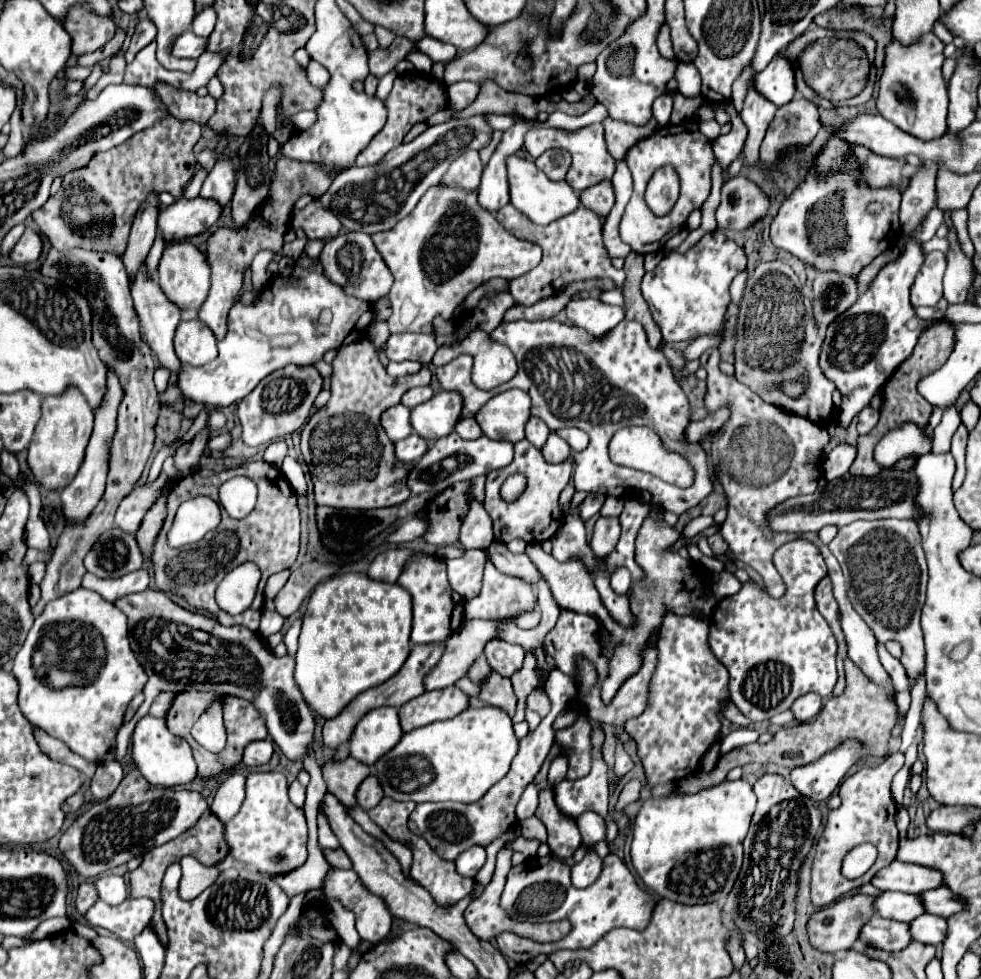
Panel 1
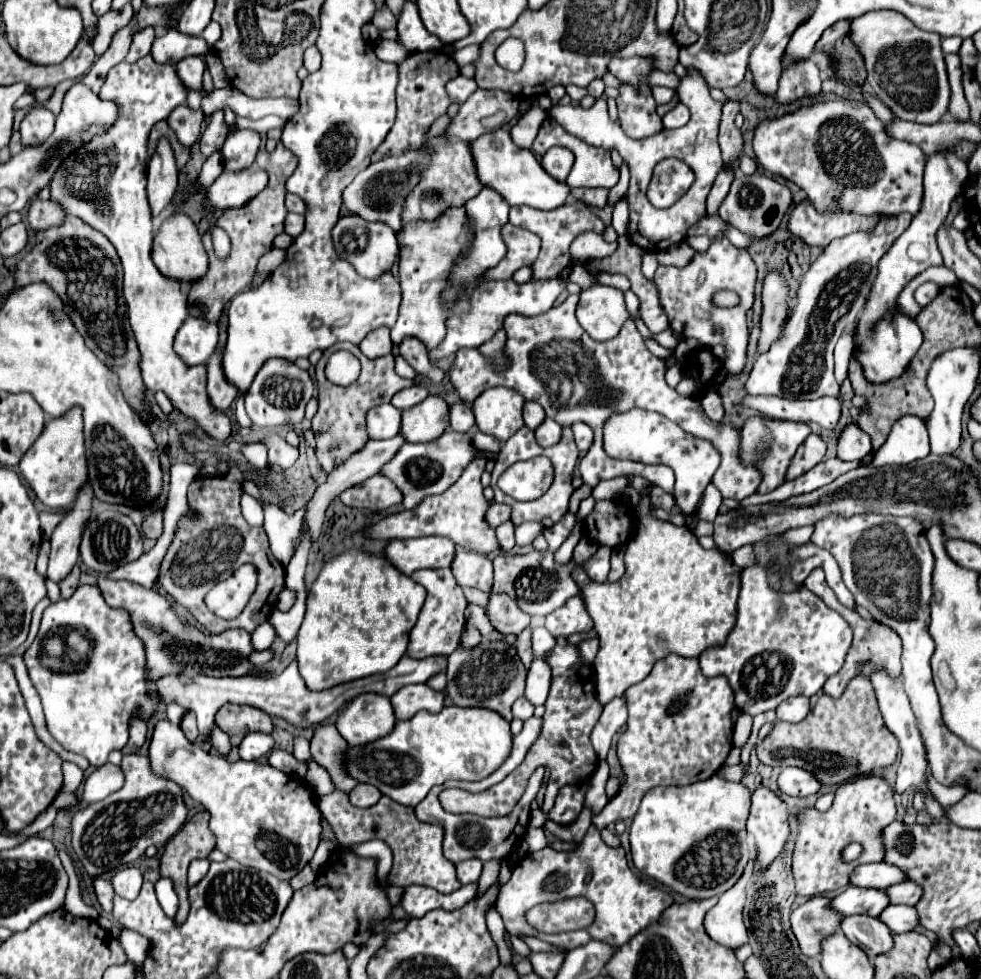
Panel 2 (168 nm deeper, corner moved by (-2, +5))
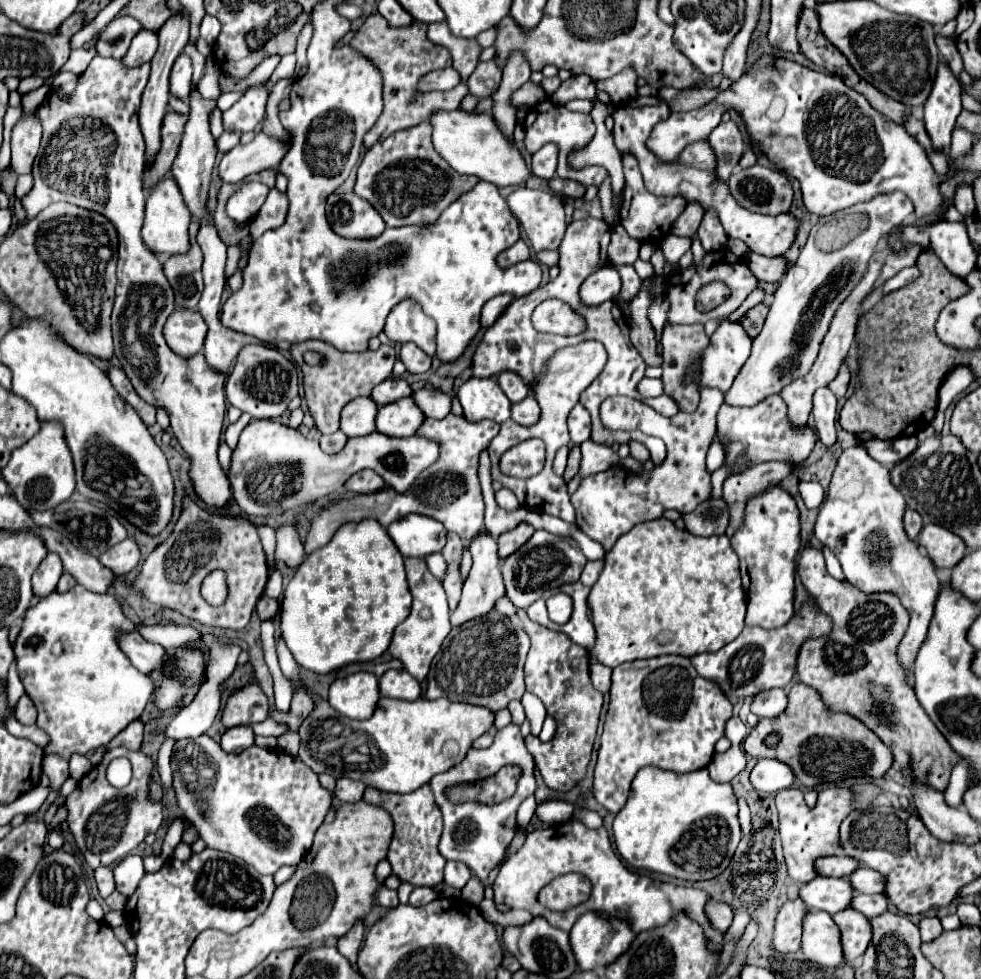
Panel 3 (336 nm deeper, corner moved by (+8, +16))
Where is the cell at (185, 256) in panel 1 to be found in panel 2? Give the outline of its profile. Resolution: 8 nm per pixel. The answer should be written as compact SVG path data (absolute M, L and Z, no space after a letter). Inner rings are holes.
M175 213L161 223L159 233L155 235L153 241L151 255L153 255L153 263L165 277L181 279L181 283L195 283L197 279L203 279L203 275L209 269L209 255L201 243L201 235L197 233L195 223L183 213Z

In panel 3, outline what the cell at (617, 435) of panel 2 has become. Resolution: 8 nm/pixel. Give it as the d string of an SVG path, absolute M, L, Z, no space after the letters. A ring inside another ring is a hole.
M703 388L699 408L693 414L675 414L671 418L661 416L651 406L641 400L627 396L613 396L601 404L601 420L607 428L639 428L649 436L665 440L667 456L653 470L635 474L625 468L611 468L595 476L587 476L571 502L577 510L577 524L583 534L599 542L605 552L609 552L615 540L629 532L635 524L645 520L661 518L665 510L677 510L681 514L693 512L701 502L711 498L711 476L705 466L707 448L717 434L717 412L723 404L723 392L717 388ZM643 504L643 506L635 506ZM647 508L647 510L635 510Z

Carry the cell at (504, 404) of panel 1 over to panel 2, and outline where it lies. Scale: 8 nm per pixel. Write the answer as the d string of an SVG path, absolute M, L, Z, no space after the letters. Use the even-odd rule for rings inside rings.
M509 387L487 389L473 403L477 427L485 435L493 435L501 443L505 443L525 425L523 405L525 397L515 389Z

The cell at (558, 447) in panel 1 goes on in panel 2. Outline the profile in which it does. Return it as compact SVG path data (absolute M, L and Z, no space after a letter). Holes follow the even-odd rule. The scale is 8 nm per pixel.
M545 419L545 423L541 423L537 429L535 429L535 439L541 447L553 447L557 445L557 441L561 441L561 425L555 423L553 419Z

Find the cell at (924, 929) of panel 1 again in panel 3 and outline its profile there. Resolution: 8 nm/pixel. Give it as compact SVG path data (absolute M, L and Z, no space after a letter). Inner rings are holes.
M855 894L849 906L859 910L867 918L873 918L879 916L879 912L887 910L887 898L885 894Z

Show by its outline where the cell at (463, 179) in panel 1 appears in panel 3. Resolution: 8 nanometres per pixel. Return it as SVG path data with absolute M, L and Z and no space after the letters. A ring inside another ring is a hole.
M423 122L379 140L371 146L357 170L355 194L375 206L387 226L409 226L433 222L439 214L457 200L463 192L469 192L479 182L477 176L463 176L455 172L431 144L431 124Z

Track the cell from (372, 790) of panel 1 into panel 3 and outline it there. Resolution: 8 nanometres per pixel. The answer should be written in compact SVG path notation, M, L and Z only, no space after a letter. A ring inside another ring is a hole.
M339 778L335 784L335 798L339 802L359 802L363 798L363 790L365 790L363 782Z

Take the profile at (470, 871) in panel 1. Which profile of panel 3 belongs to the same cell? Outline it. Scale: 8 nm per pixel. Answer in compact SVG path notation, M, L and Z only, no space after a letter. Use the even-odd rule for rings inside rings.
M447 862L447 866L445 866L445 884L447 886L461 890L469 878L471 878L471 872L465 868L465 864Z

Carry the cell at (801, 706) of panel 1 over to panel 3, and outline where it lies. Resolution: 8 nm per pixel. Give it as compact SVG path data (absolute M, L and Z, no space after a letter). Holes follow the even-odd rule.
M773 688L767 692L759 692L751 702L751 712L759 718L775 718L787 706L787 694L783 688Z

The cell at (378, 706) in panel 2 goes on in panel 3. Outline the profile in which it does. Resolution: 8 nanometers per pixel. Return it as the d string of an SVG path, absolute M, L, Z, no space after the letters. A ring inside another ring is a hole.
M355 672L343 680L335 680L329 688L331 706L353 720L367 720L379 700L377 676L371 672Z

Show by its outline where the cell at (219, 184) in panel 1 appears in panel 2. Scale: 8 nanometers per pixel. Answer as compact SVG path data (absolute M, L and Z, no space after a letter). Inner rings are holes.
M237 129L231 133L223 147L221 155L225 159L225 171L245 171L255 163L259 151L259 133L251 129Z

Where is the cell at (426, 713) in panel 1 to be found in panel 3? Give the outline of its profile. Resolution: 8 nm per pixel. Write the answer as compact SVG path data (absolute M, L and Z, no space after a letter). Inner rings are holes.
M387 670L379 678L379 692L381 692L381 696L387 696L387 698L417 700L421 694L421 686L405 670Z

